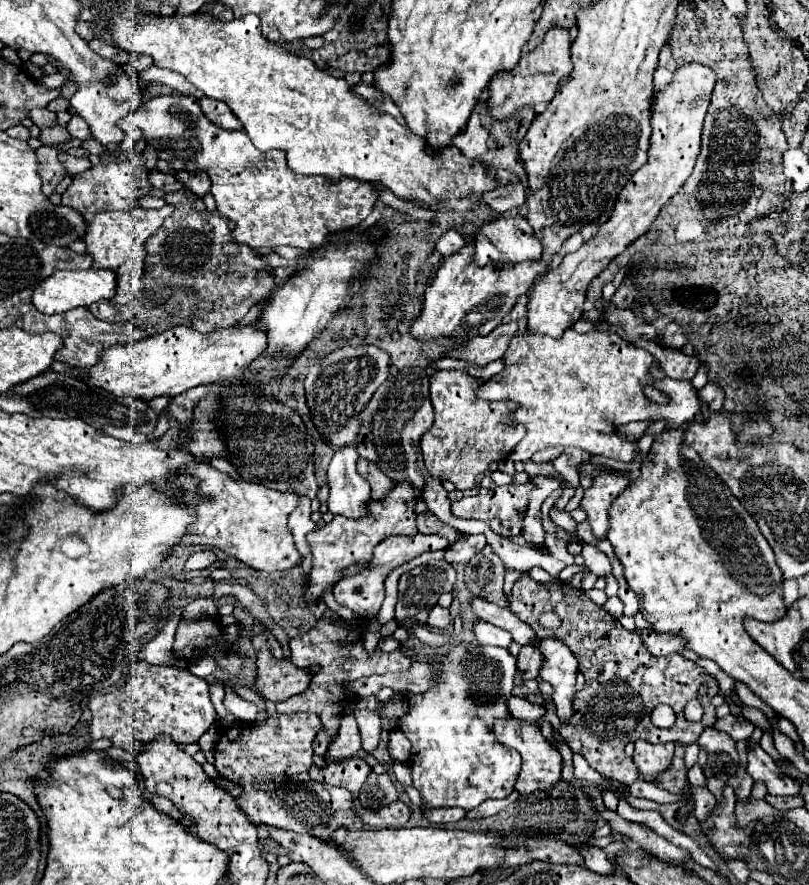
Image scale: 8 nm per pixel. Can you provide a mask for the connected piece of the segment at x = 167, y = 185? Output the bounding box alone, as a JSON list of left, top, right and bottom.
[149,169,183,191]

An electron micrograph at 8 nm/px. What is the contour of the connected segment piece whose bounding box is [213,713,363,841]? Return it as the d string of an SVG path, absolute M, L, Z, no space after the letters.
M273 713L267 715L263 723L237 723L221 733L219 743L215 745L213 765L225 779L241 783L243 793L237 801L253 823L289 829L293 833L313 833L315 837L321 837L321 841L329 841L329 833L337 831L337 827L363 829L363 821L353 811L353 797L347 789L329 787L329 803L323 803L309 791L307 771L313 761L311 743L319 731L321 719L313 713Z

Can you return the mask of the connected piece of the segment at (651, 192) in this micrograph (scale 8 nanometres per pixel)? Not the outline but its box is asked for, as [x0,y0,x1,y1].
[527,63,715,337]

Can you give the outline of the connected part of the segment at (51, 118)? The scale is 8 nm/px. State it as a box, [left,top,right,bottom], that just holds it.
[29,109,57,129]

